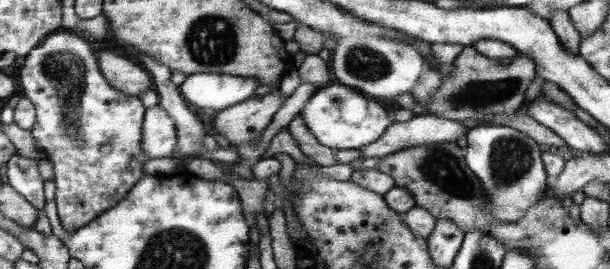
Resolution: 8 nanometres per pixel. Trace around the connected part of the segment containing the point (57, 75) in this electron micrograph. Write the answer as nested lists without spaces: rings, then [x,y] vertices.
[[[57,28],[30,50],[20,70],[20,86],[24,97],[32,102],[36,120],[30,135],[36,145],[44,149],[46,159],[52,163],[52,178],[56,185],[57,217],[66,232],[73,232],[96,219],[120,203],[129,194],[133,184],[144,176],[148,165],[142,146],[145,109],[138,97],[127,96],[114,90],[102,77],[97,64],[97,53],[92,51],[90,40],[70,29]]]

